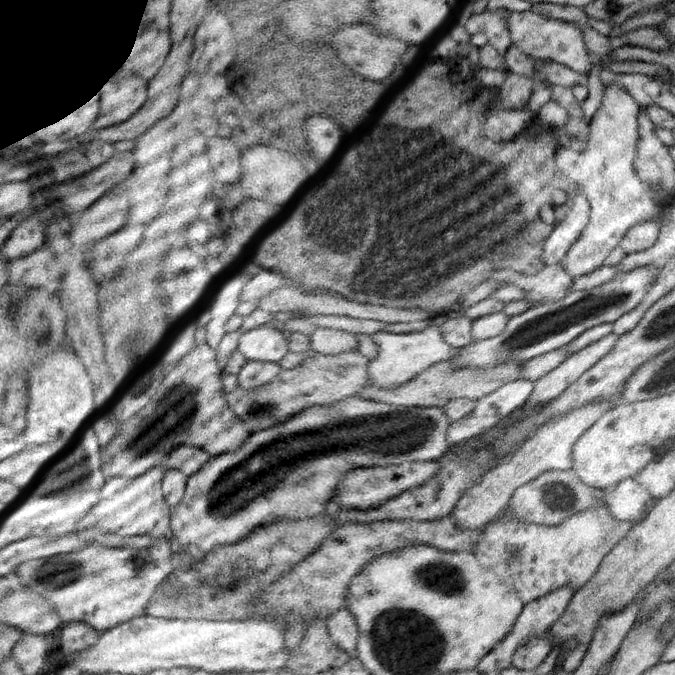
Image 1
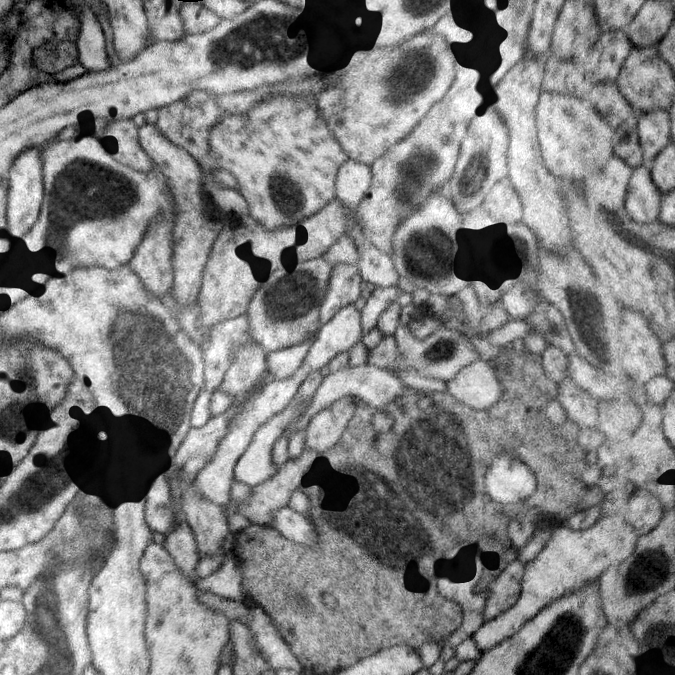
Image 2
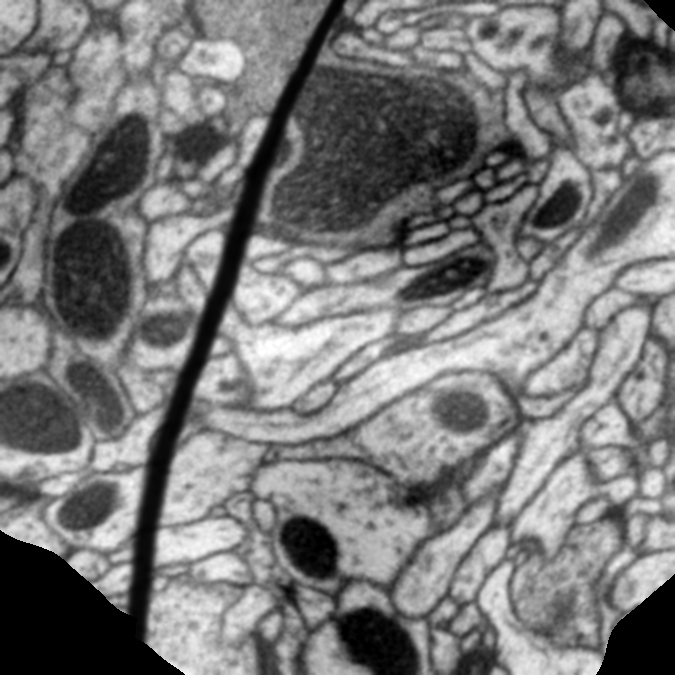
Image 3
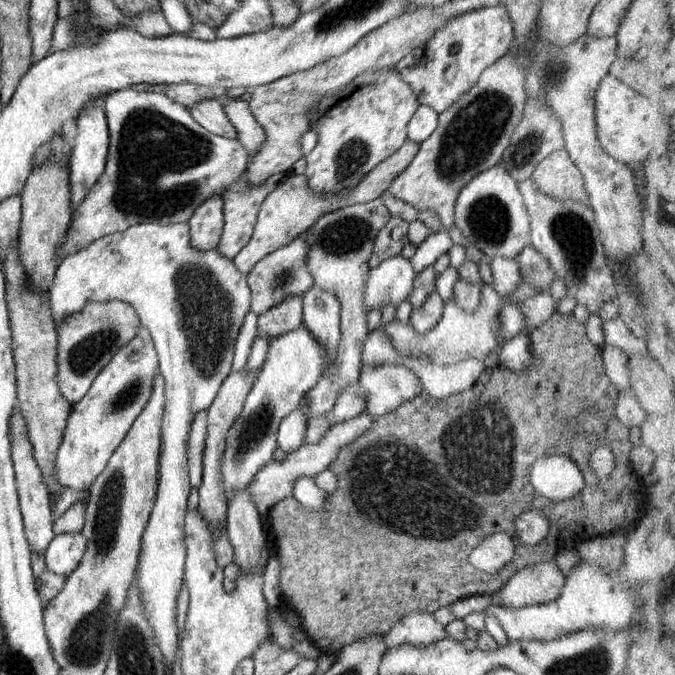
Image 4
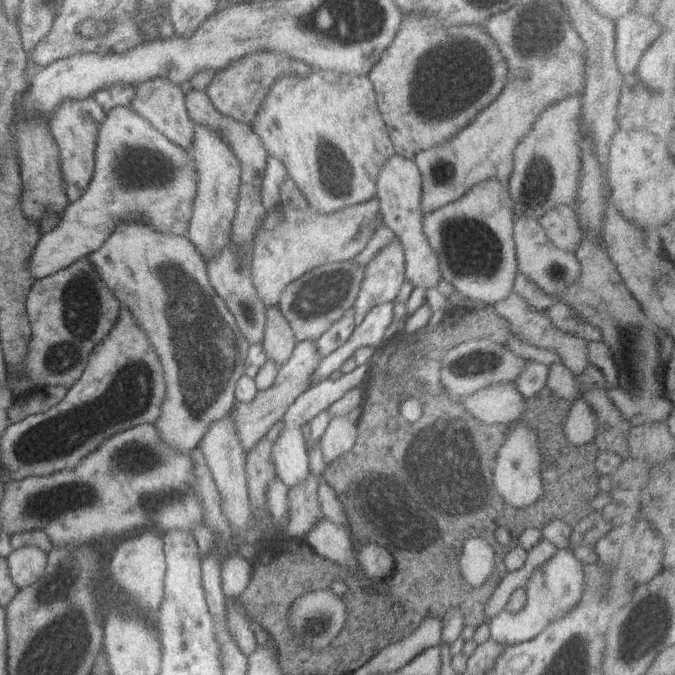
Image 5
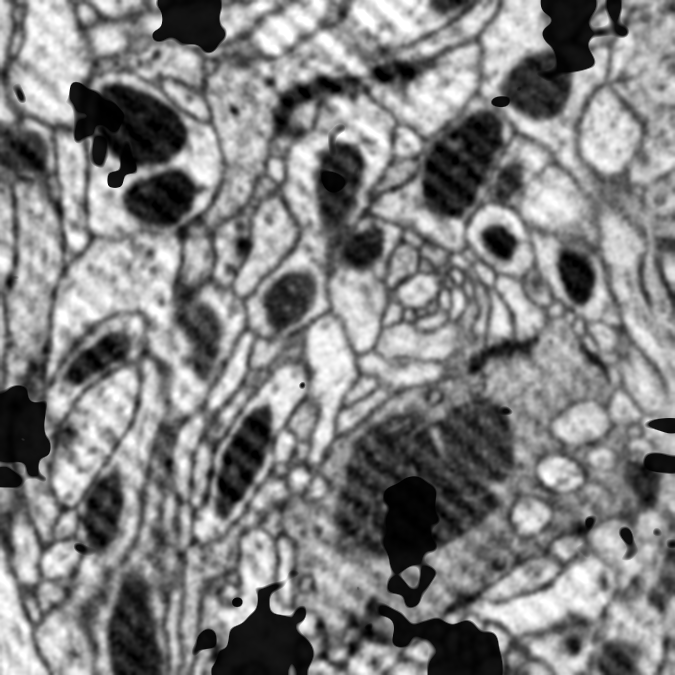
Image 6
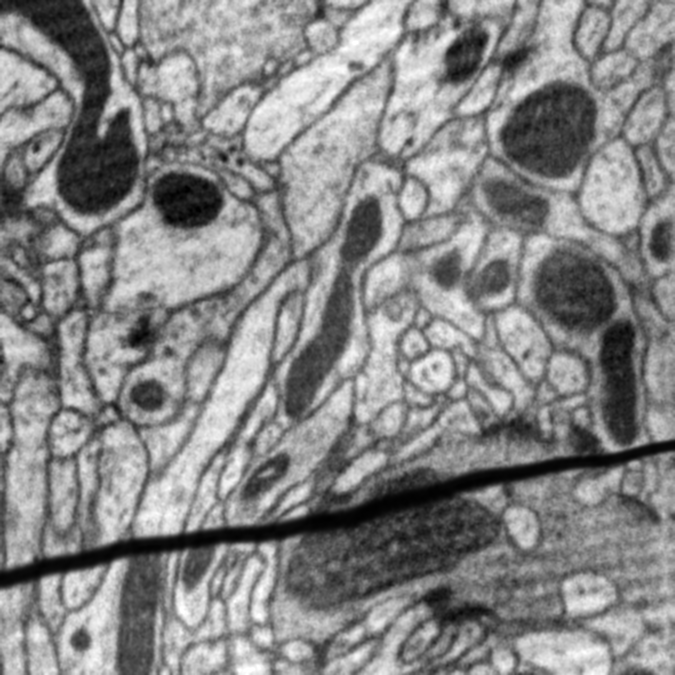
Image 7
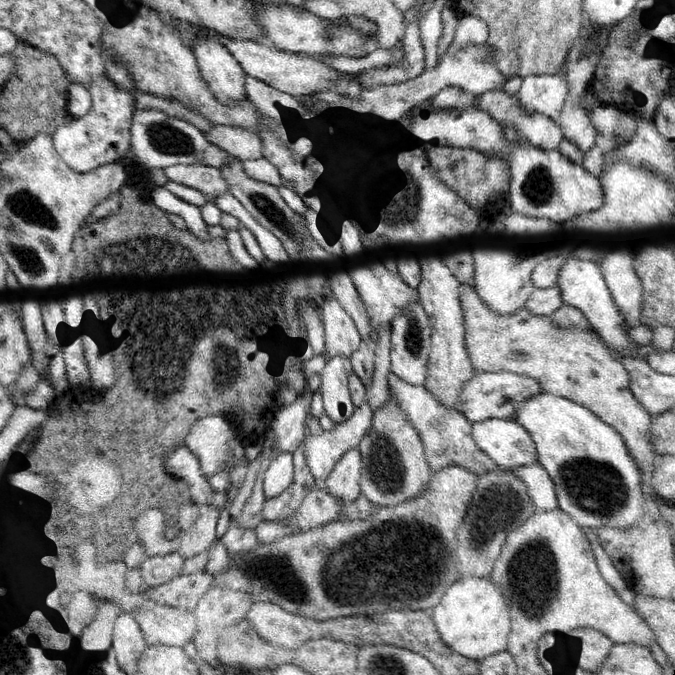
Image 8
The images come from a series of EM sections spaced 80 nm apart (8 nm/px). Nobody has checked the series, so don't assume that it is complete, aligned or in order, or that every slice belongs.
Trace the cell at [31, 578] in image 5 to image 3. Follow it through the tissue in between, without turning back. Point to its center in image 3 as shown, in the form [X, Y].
[650, 279]

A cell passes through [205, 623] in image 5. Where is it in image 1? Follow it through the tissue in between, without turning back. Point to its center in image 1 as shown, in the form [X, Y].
[606, 176]

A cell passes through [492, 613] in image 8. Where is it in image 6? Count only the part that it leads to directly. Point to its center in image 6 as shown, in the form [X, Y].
[610, 133]

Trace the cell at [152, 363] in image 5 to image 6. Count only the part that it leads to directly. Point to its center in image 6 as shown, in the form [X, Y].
[102, 415]

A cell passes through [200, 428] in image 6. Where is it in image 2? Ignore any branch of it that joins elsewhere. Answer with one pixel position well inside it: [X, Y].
[161, 519]

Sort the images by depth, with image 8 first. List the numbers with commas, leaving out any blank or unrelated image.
8, 3, 7, 1, 6, 4, 2, 5

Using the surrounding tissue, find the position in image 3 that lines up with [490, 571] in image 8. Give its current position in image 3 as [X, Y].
[59, 386]

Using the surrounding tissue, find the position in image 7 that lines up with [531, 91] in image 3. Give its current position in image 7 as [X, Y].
[263, 670]

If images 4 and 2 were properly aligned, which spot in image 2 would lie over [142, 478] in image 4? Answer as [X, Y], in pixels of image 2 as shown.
[88, 537]

